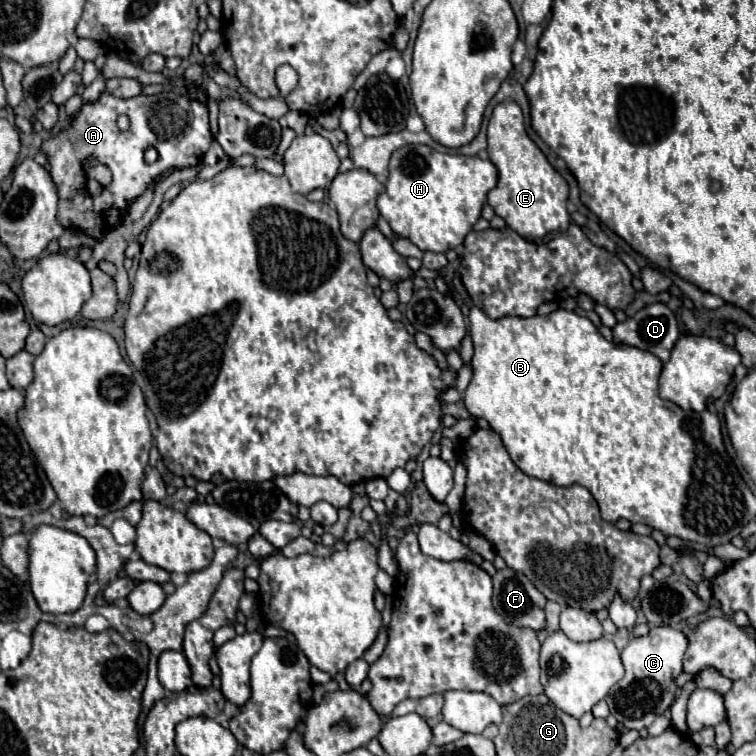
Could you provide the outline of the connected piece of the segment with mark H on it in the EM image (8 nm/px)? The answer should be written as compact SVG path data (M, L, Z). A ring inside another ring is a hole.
M405 145L391 155L389 179L385 191L377 197L377 209L387 219L395 235L409 239L421 251L445 253L451 247L459 247L465 235L473 229L475 221L481 217L481 209L487 193L497 185L497 169L491 161L465 155L439 153L427 145Z

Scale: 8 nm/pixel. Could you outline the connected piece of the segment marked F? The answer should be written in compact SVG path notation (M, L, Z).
M509 567L497 571L497 575L493 577L493 607L495 611L509 623L509 625L515 625L519 629L533 629L535 633L537 631L543 631L547 625L545 625L545 597L535 589L535 585L523 575L523 573L517 573Z

